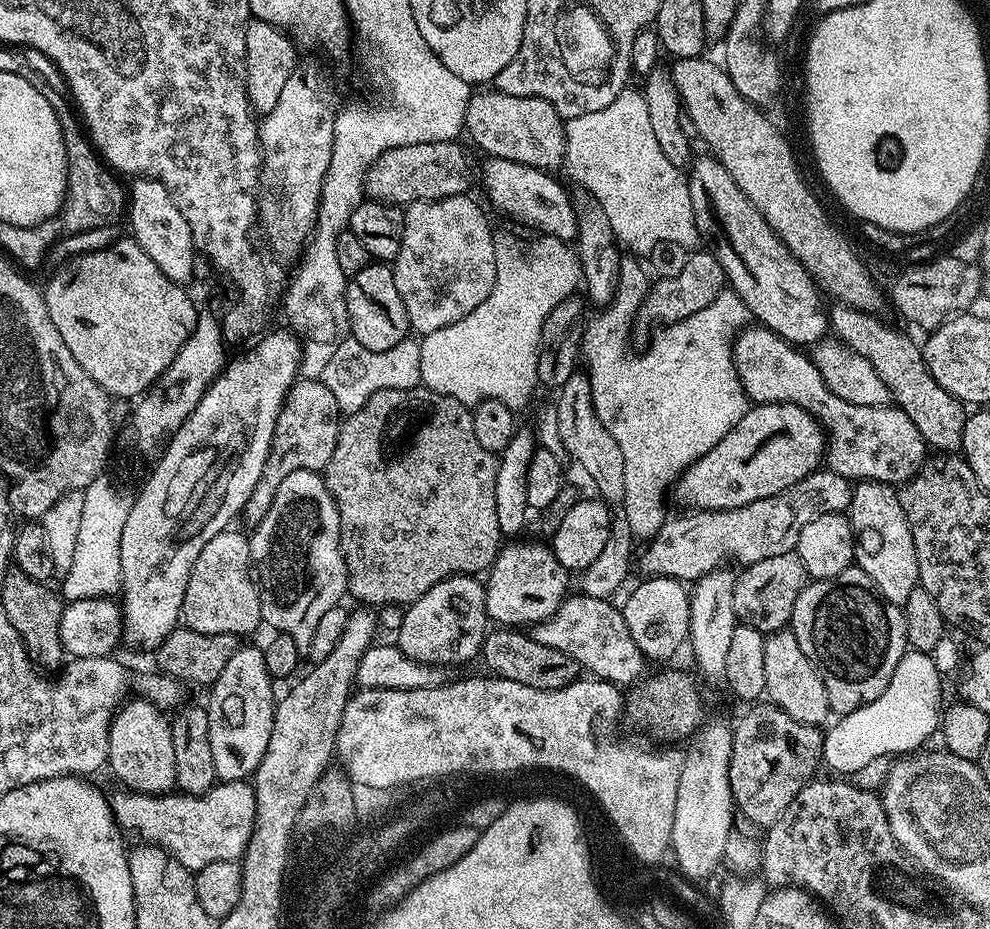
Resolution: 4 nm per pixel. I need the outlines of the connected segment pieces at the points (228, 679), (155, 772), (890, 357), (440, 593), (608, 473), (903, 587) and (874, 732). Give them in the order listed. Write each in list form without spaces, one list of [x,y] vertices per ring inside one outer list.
[[[240,646],[226,664],[226,668],[222,670],[221,676],[210,685],[212,693],[208,696],[206,709],[209,720],[211,757],[214,760],[217,781],[248,780],[262,762],[272,733],[272,713],[274,711],[272,687],[274,687],[274,681],[268,675],[264,661],[264,649],[260,646],[257,648]]]
[[[129,699],[113,715],[112,722],[108,726],[108,763],[107,767],[112,768],[112,772],[121,780],[125,789],[133,792],[146,792],[149,794],[168,794],[173,791],[175,780],[174,766],[174,745],[171,738],[169,721],[164,716],[165,713],[159,708],[149,704],[147,699]]]
[[[839,302],[833,303],[830,308],[830,328],[839,339],[843,340],[852,351],[862,354],[874,370],[878,370],[878,378],[886,382],[889,397],[895,402],[895,405],[903,410],[918,426],[922,434],[925,445],[932,444],[937,453],[952,454],[957,451],[964,443],[964,422],[966,419],[966,408],[960,399],[954,394],[943,389],[936,379],[928,373],[928,367],[924,365],[924,353],[904,332],[899,332],[896,328],[891,328],[888,324],[883,324],[879,320],[879,315],[863,312],[861,308],[851,308],[848,304]]]
[[[452,574],[437,579],[433,588],[425,588],[413,604],[407,605],[398,629],[398,647],[419,664],[445,666],[444,664],[464,664],[481,655],[486,629],[490,617],[484,611],[484,584],[472,574]]]
[[[586,376],[567,379],[558,390],[560,401],[554,405],[556,420],[560,424],[560,442],[563,451],[574,456],[581,468],[588,472],[594,482],[599,497],[612,506],[623,503],[625,496],[625,459],[618,442],[614,441],[593,408],[592,387]]]
[[[877,480],[859,481],[852,489],[852,501],[846,515],[856,537],[855,567],[868,577],[889,604],[902,606],[906,598],[910,598],[910,590],[919,585],[920,575],[914,534],[902,510],[897,489]]]
[[[915,650],[905,652],[891,682],[886,690],[882,690],[882,694],[878,694],[878,698],[874,698],[874,702],[841,715],[837,719],[840,721],[836,725],[833,723],[827,729],[829,732],[823,733],[823,767],[833,768],[836,774],[860,772],[870,767],[879,756],[896,758],[923,749],[927,745],[924,743],[932,735],[937,735],[942,719],[940,679],[942,673],[929,653]]]

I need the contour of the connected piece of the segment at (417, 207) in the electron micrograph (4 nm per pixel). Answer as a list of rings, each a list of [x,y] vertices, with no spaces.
[[[470,197],[416,200],[403,209],[402,246],[391,270],[413,333],[442,330],[442,326],[466,318],[470,310],[486,302],[494,286],[497,241],[492,240],[492,228],[483,210]]]

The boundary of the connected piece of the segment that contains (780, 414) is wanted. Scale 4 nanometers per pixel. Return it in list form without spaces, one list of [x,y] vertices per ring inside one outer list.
[[[757,404],[749,407],[748,413],[714,447],[682,473],[674,485],[674,493],[692,510],[726,512],[730,508],[741,508],[762,498],[779,496],[790,486],[802,482],[821,467],[825,447],[824,429],[801,404]]]

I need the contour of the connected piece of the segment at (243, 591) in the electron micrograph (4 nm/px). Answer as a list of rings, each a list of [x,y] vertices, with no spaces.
[[[232,530],[217,531],[199,545],[184,595],[182,624],[198,634],[230,634],[244,638],[247,632],[262,624],[260,593],[250,563],[249,537],[245,533],[243,536],[240,532],[228,531]]]

